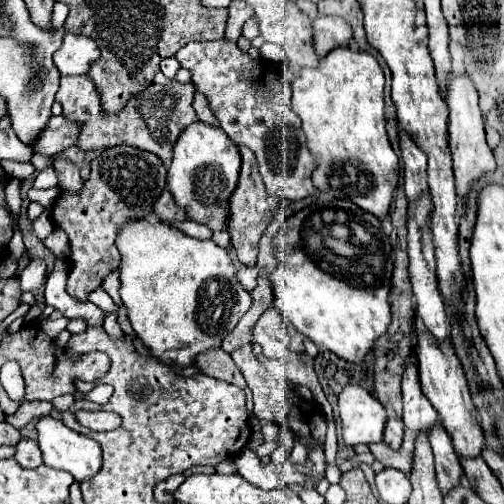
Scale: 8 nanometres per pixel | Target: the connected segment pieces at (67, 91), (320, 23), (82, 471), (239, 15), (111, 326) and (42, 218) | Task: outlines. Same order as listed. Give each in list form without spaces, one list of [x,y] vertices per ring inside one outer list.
[[[76,75],[76,77],[60,79],[56,101],[64,109],[62,117],[74,119],[74,123],[82,123],[82,131],[78,133],[78,143],[76,143],[78,149],[96,151],[96,149],[124,143],[154,153],[164,163],[170,163],[170,155],[174,151],[174,143],[178,141],[178,135],[182,135],[188,123],[198,121],[192,107],[194,95],[196,95],[196,87],[192,83],[180,83],[180,81],[172,81],[170,85],[152,83],[146,91],[134,95],[134,99],[130,99],[130,103],[122,107],[122,111],[110,115],[102,111],[102,97],[98,95],[94,81],[90,81],[88,75]]]
[[[316,17],[312,21],[314,29],[314,51],[322,59],[328,51],[340,45],[348,45],[352,37],[350,25],[342,17]]]
[[[42,417],[36,425],[36,431],[38,431],[38,445],[42,449],[42,457],[44,457],[44,463],[48,467],[68,471],[78,483],[82,483],[86,479],[92,479],[100,471],[102,449],[94,439],[84,437],[84,435],[68,429],[62,421],[56,421],[54,417]]]
[[[232,1],[230,7],[228,7],[228,11],[230,11],[230,17],[228,17],[228,25],[226,25],[224,39],[236,43],[238,37],[240,37],[242,25],[254,15],[254,11],[246,3],[240,3],[240,1]]]
[[[116,313],[106,315],[106,319],[104,319],[104,331],[106,331],[114,341],[120,341],[120,339],[124,337],[124,331],[122,331],[120,325],[118,325],[118,315],[116,315]]]
[[[45,210],[37,219],[32,221],[32,228],[37,237],[43,241],[54,229],[50,211]]]

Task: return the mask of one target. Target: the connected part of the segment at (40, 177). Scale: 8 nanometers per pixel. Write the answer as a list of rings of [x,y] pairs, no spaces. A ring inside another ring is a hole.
[[[46,167],[44,171],[40,171],[34,180],[34,187],[37,189],[50,189],[56,187],[58,179],[52,167]]]

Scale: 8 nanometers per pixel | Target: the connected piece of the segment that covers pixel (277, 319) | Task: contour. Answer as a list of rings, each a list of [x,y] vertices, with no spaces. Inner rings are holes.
[[[268,309],[252,327],[252,343],[262,347],[262,355],[268,359],[278,359],[290,355],[288,349],[288,333],[284,327],[282,315],[278,315],[274,309]]]

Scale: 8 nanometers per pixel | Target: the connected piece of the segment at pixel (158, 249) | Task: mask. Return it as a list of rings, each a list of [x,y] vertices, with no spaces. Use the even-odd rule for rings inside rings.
[[[134,219],[134,223],[120,227],[116,247],[120,251],[120,297],[128,309],[132,329],[152,355],[164,363],[188,367],[200,351],[220,347],[222,339],[236,327],[252,303],[250,293],[246,293],[246,289],[234,279],[236,265],[232,263],[228,251],[218,247],[214,241],[188,237],[164,221],[150,223],[148,219]]]

